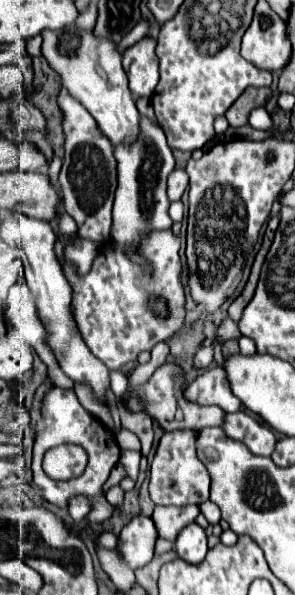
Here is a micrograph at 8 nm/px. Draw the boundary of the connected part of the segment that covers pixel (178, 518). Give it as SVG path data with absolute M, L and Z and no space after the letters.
M156 506L152 520L156 524L158 530L158 538L174 542L180 534L180 530L184 526L188 526L190 522L194 522L194 518L198 516L198 506Z

